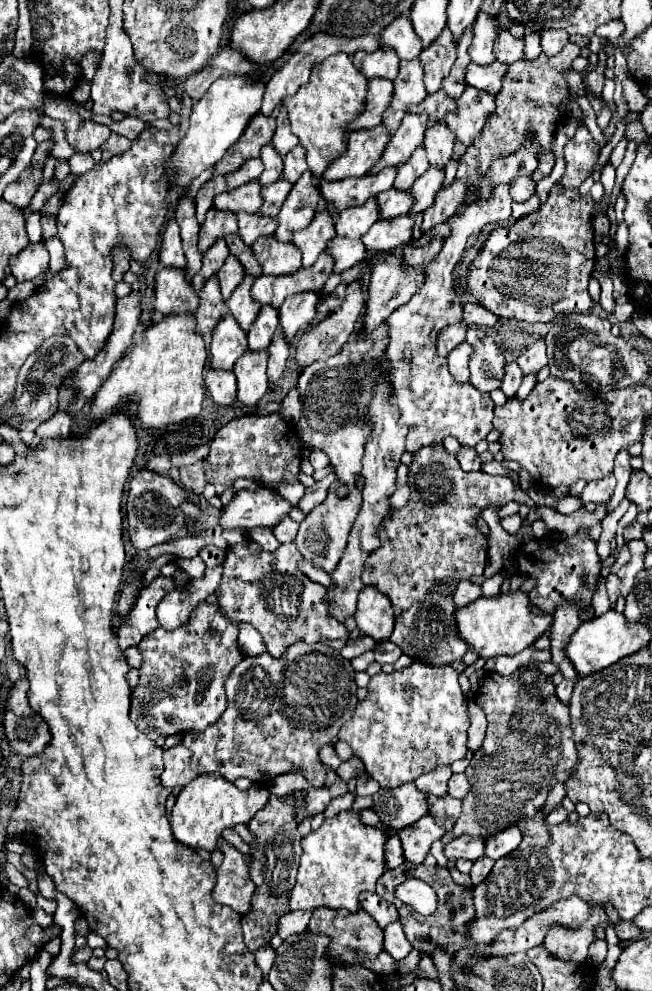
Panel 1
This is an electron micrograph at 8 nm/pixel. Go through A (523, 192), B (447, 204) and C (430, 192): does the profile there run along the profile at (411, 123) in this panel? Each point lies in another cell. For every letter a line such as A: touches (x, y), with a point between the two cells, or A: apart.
A: apart
B: apart
C: apart

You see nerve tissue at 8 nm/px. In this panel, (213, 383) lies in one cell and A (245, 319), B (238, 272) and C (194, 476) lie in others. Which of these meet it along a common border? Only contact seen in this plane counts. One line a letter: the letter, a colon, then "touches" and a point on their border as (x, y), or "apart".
A: apart
B: apart
C: apart

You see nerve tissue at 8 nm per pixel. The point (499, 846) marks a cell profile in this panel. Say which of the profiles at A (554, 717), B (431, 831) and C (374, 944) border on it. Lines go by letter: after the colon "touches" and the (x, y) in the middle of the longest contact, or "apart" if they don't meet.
A: touches (500, 832)
B: apart
C: apart

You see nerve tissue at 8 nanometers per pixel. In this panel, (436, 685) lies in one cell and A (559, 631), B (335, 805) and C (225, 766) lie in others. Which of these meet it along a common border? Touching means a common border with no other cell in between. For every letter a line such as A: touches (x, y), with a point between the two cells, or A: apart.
A: apart
B: apart
C: touches (348, 719)

